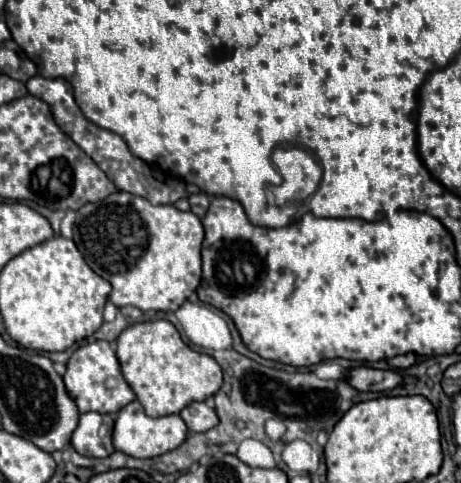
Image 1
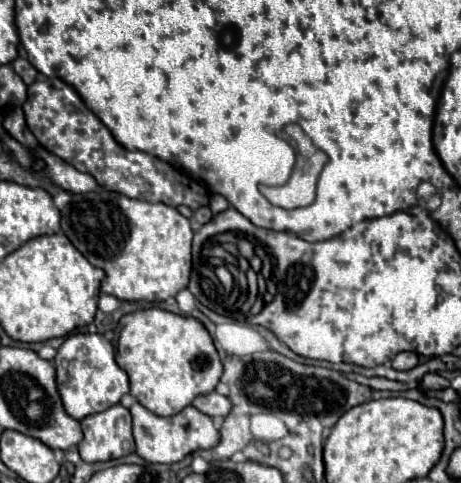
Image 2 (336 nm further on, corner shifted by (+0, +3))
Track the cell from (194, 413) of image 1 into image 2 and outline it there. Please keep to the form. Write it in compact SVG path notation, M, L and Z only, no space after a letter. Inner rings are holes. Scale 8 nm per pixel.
M211 392L211 394L205 394L205 396L197 396L193 400L193 406L199 412L203 412L203 414L207 414L211 418L215 418L215 416L227 416L229 410L231 410L231 402L225 396L217 394L217 392Z

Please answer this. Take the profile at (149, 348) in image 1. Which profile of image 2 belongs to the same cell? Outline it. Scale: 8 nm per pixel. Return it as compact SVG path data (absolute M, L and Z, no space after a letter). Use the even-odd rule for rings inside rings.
M161 308L137 310L131 314L125 314L119 320L119 342L117 342L115 360L117 360L117 366L125 370L131 380L131 396L137 398L141 406L145 406L157 416L175 416L185 406L189 406L193 398L213 392L223 374L219 354L205 326L195 318L171 314Z

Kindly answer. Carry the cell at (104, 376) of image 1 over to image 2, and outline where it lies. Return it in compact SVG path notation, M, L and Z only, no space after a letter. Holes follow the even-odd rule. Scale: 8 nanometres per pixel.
M71 334L57 350L53 362L57 368L57 382L63 406L75 420L119 404L121 396L129 392L129 376L115 364L115 348L101 334Z

